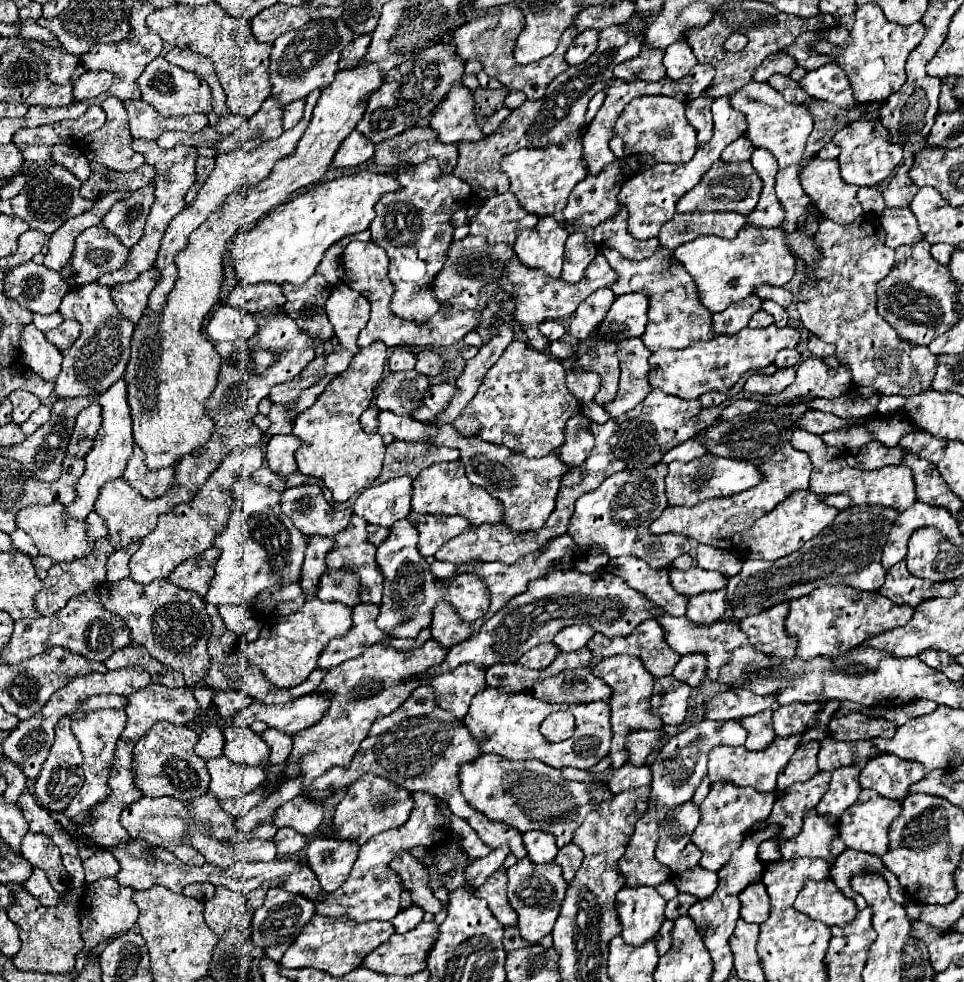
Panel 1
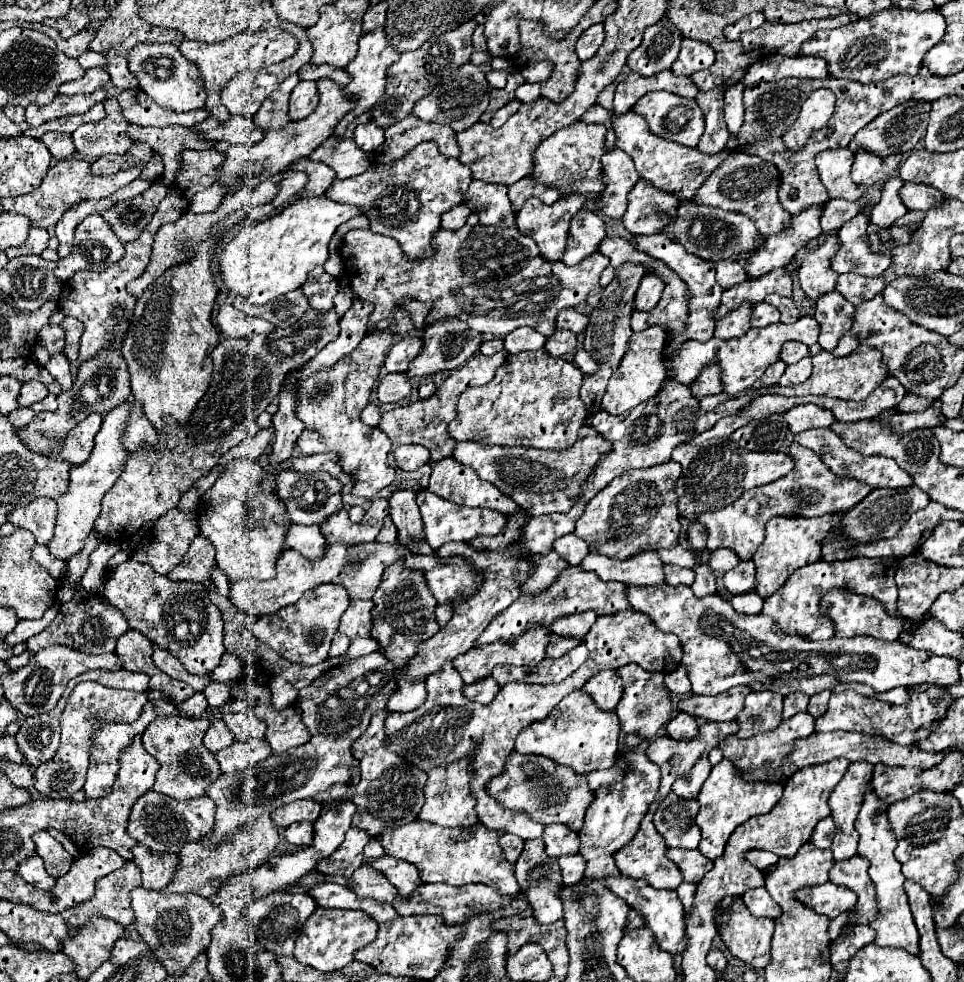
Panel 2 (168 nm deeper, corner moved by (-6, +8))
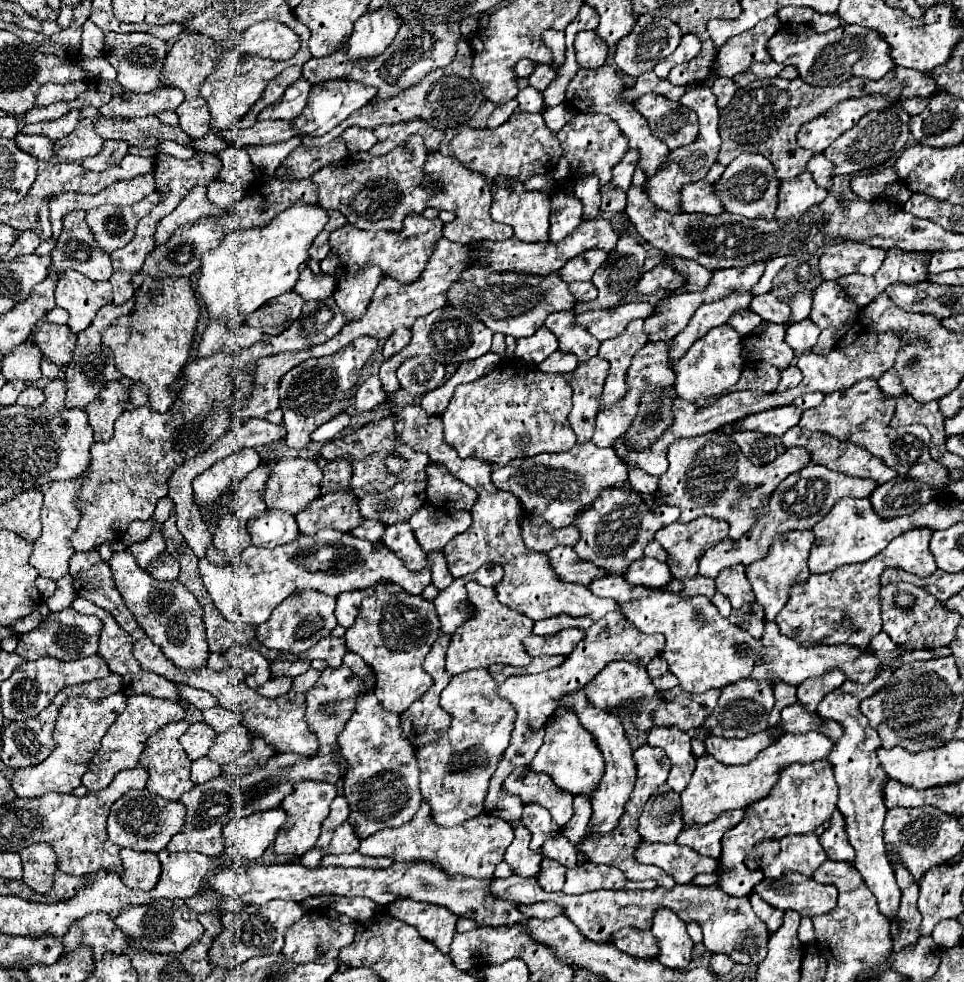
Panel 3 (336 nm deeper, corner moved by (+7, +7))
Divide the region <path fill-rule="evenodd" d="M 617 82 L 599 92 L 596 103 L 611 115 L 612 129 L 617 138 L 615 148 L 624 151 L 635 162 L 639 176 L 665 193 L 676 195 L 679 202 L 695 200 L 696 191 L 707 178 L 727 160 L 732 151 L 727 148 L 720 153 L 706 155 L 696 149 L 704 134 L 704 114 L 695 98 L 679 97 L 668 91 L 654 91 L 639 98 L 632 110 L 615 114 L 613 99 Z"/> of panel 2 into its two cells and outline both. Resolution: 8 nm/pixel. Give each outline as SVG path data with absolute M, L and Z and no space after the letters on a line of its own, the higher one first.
M613 82L604 92L599 92L596 100L597 105L607 109L611 115L612 129L617 138L615 148L624 151L633 159L639 176L651 183L652 187L676 195L679 202L695 200L696 191L703 186L703 183L707 182L707 178L711 173L727 160L732 151L725 148L720 153L706 155L696 148L687 148L684 145L667 141L667 139L653 134L645 117L635 114L633 110L627 111L625 114L615 114L613 99L617 84L617 82Z
M654 91L639 98L632 110L635 114L645 117L653 134L687 148L696 148L704 134L704 114L695 98L679 97L668 91Z

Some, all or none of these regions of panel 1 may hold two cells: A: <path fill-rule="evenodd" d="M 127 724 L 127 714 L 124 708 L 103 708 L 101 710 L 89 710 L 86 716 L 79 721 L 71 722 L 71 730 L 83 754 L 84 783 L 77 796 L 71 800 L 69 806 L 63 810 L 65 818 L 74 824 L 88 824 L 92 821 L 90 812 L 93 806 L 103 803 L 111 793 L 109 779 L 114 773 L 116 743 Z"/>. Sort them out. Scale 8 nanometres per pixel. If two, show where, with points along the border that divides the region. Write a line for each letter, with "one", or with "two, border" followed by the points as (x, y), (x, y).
A: one

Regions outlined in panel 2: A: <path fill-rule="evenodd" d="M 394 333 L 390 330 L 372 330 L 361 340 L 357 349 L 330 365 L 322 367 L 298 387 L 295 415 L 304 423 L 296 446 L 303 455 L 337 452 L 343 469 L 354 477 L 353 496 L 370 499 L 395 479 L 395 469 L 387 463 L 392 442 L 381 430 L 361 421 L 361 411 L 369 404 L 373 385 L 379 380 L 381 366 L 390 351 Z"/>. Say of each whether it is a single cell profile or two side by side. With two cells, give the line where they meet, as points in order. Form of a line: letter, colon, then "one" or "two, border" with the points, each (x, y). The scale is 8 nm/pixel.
A: one

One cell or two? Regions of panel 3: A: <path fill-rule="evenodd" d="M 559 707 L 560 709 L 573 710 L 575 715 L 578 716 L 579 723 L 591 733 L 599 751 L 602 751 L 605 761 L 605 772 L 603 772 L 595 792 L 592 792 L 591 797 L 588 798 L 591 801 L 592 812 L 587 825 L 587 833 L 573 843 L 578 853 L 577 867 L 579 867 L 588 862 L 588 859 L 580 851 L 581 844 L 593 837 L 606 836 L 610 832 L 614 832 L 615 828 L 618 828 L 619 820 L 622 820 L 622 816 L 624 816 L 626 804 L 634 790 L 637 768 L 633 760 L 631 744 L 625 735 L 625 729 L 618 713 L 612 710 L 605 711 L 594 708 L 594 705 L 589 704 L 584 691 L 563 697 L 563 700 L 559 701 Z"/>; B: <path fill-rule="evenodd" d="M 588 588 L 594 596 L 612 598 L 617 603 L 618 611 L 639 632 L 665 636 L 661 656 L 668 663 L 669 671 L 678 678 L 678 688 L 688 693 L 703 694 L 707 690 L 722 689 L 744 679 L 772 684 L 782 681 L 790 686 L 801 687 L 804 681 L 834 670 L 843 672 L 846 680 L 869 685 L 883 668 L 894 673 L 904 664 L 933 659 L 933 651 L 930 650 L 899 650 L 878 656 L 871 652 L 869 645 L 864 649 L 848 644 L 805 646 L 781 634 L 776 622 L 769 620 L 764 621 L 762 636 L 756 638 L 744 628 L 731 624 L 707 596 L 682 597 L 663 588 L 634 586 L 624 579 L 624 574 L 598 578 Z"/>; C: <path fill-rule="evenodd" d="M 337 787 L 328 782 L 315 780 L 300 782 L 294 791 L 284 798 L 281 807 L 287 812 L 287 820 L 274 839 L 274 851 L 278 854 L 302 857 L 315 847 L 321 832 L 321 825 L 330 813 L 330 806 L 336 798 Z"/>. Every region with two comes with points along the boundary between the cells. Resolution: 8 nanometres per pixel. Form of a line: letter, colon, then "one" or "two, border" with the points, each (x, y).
A: one
B: one
C: one

